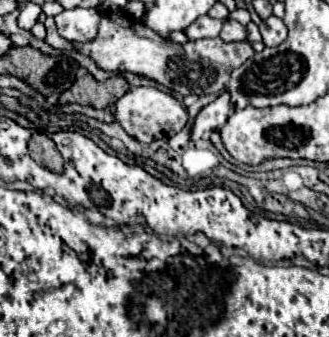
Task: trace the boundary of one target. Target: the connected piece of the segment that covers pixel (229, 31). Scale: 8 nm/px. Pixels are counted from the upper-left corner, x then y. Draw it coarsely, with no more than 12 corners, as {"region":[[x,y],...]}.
{"region":[[226,21],[222,27],[224,41],[246,41],[248,33],[238,33],[238,21]]}

